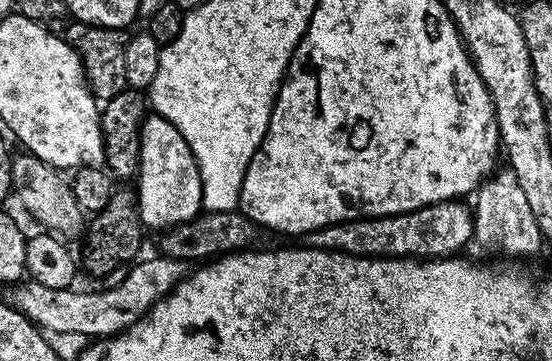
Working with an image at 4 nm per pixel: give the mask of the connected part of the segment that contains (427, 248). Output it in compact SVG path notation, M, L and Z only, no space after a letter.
M466 202L434 203L400 215L377 215L361 219L346 219L320 231L309 231L306 246L322 251L342 251L356 257L390 257L392 259L446 259L456 256L463 246L472 242L475 234L475 217Z

